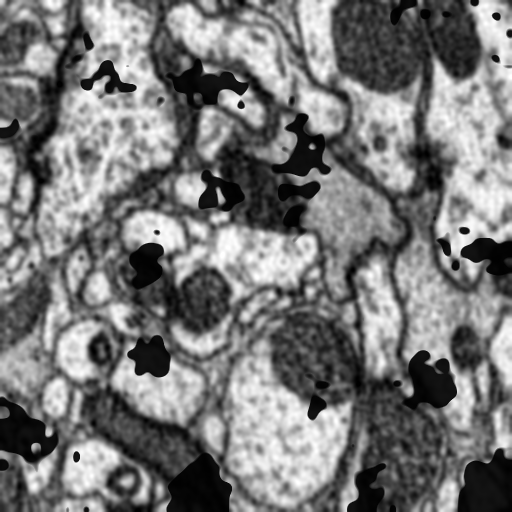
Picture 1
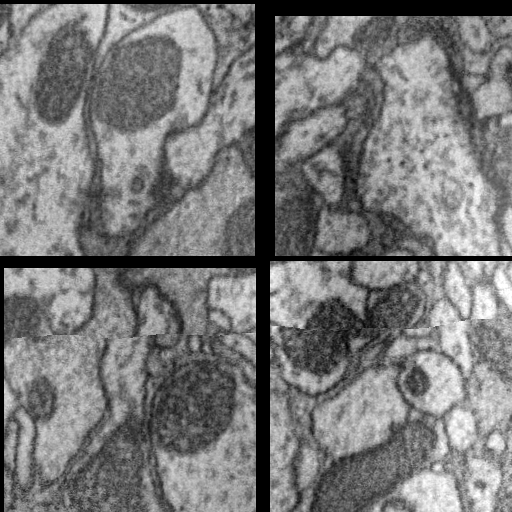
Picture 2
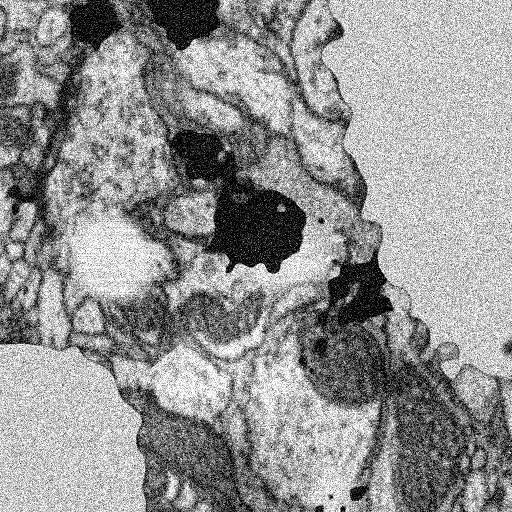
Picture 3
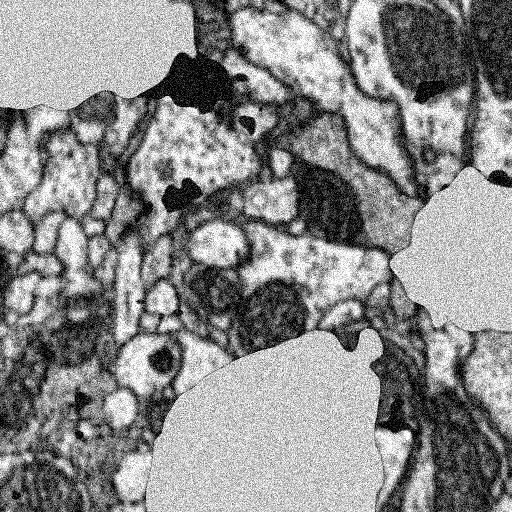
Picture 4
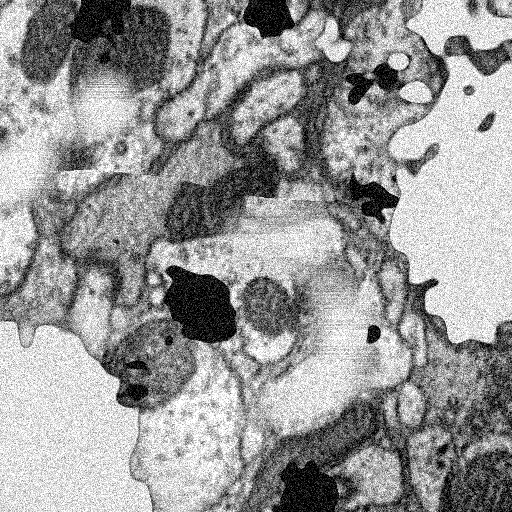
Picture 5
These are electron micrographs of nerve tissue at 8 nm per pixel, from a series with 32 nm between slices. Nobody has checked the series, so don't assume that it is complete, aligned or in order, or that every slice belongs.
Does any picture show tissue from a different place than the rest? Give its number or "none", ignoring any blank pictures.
none

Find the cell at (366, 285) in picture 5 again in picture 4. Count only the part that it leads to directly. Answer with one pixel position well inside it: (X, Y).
(163, 301)

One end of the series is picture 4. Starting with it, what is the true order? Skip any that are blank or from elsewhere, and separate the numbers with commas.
4, 3, 2, 1, 5

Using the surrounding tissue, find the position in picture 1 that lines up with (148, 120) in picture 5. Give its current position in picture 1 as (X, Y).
(352, 114)

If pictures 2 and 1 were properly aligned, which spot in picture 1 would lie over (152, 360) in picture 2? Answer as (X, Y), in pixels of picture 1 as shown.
(351, 310)

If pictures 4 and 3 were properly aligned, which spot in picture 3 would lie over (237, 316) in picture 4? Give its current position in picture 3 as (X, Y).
(162, 329)

